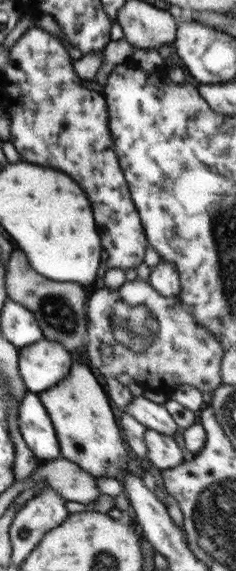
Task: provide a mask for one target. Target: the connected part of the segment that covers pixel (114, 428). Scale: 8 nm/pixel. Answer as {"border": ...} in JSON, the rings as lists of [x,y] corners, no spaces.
{"border":[[[72,363],[70,372],[53,388],[37,393],[52,420],[62,458],[78,464],[93,477],[117,478],[130,467],[122,433],[116,424],[107,393],[88,365]]]}

